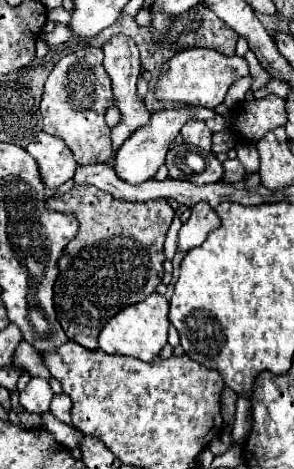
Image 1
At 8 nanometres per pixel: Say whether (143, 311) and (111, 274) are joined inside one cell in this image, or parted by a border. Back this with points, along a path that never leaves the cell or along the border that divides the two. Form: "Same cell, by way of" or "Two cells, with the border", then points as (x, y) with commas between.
Two cells, with the border (99, 349), (98, 338), (104, 326), (113, 317), (116, 317), (116, 314), (125, 310), (128, 306), (132, 306), (132, 304), (145, 300), (156, 291)

